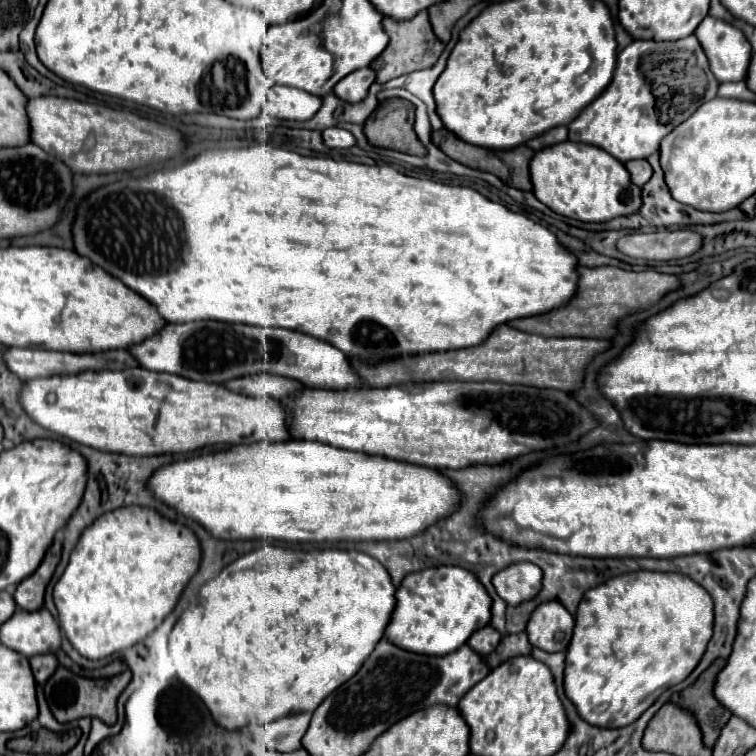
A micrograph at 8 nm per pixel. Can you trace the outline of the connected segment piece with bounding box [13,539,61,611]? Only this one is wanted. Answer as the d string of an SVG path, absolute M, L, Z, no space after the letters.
M55 539L47 551L43 563L39 565L39 569L31 577L27 577L25 581L19 583L19 587L13 595L19 607L23 607L25 611L37 611L43 607L45 587L49 585L59 559L61 559L61 541Z

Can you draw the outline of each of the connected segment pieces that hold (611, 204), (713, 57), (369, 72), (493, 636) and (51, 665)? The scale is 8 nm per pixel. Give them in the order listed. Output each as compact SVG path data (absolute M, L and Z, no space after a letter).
M555 143L531 159L531 181L535 197L551 211L585 223L605 223L641 209L641 187L633 185L621 161L585 143Z
M707 15L695 29L705 55L709 57L709 69L719 83L743 81L751 61L751 45L745 35L731 23Z
M365 67L353 71L349 77L345 77L345 81L339 81L333 93L345 103L359 103L367 97L367 91L373 81L375 81L375 71L371 67Z
M487 625L487 627L479 629L477 633L473 633L473 637L469 637L467 645L471 649L475 649L477 653L481 653L481 655L489 655L489 653L495 651L495 647L499 645L499 641L501 641L499 631L493 629L491 625Z
M41 655L41 657L31 657L29 659L31 663L31 669L33 669L33 675L37 679L37 683L45 683L57 669L57 657L55 655Z

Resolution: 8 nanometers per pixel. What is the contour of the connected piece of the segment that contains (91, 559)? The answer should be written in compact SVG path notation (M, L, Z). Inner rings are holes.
M123 507L101 515L79 537L69 565L53 589L53 601L59 611L59 623L71 645L87 659L103 659L153 633L175 609L181 591L201 565L201 547L197 535L179 523L173 523L149 507Z

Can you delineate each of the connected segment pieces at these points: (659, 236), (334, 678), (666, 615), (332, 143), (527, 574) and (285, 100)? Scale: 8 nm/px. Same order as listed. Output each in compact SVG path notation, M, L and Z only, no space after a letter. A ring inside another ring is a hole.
M691 229L631 233L621 237L617 243L621 253L637 259L651 259L651 261L683 259L697 253L701 245L703 245L701 235Z
M273 544L263 545L261 549L247 553L237 561L233 561L231 565L227 565L213 581L201 587L199 599L195 601L195 611L191 613L191 609L187 609L179 617L179 621L175 623L169 635L169 653L177 667L177 677L203 699L213 719L225 729L239 729L249 723L269 723L301 711L313 713L331 691L335 691L339 685L343 685L361 669L365 659L373 653L377 641L383 639L385 627L389 625L391 613L397 603L395 591L397 589L391 583L389 573L385 573L385 567L379 561L373 561L373 557L369 557L367 553L336 548L301 550Z
M633 571L613 577L585 591L579 603L577 625L567 649L565 695L589 725L611 729L627 727L637 721L663 691L687 679L687 675L699 665L711 635L713 599L691 577L659 571Z
M339 127L325 129L323 139L325 139L325 145L331 149L347 149L347 147L355 145L355 137L349 131L339 129Z
M515 563L493 577L497 593L507 605L519 605L533 599L541 591L543 571L533 563Z
M275 85L269 91L267 103L263 105L263 113L275 119L287 121L307 121L311 119L321 107L321 99L313 97L295 87L281 87Z

